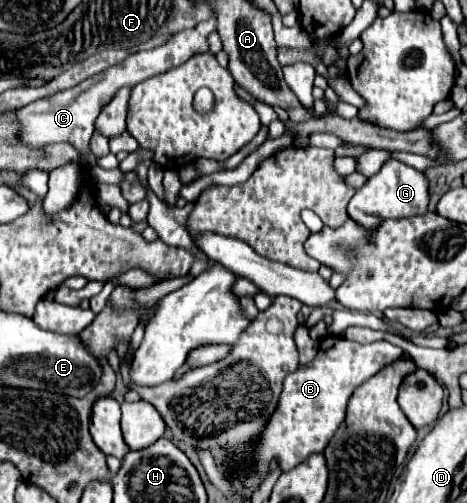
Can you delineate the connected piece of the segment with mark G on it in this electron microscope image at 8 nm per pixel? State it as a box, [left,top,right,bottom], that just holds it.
[348,159,428,237]

